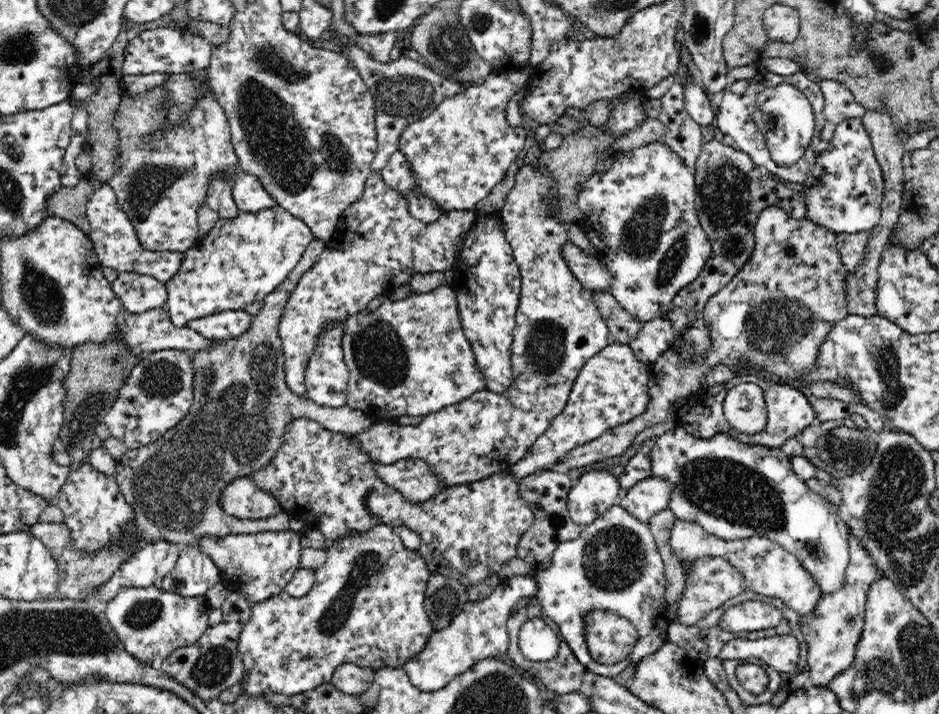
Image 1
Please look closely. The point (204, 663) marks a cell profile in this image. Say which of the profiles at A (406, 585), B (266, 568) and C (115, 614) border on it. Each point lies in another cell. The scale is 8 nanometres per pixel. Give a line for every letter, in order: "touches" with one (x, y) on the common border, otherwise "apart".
A: touches (239, 637)
B: touches (243, 595)
C: touches (181, 647)

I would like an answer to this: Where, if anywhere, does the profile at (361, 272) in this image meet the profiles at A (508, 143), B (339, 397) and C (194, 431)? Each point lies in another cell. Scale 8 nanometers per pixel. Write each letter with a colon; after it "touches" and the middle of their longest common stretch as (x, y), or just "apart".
A: touches (459, 210)
B: touches (313, 351)
C: touches (279, 319)

